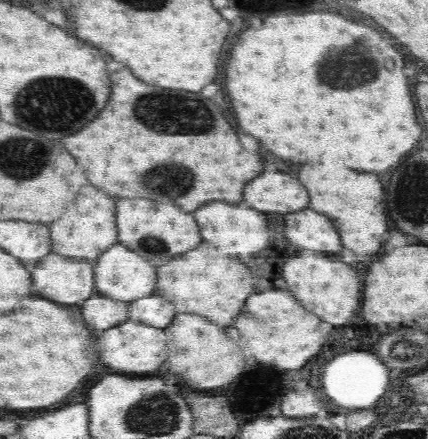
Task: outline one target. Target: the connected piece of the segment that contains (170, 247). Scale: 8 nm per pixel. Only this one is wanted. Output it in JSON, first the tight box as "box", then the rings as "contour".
{"box":[115,199,203,268],"contour":[[[121,199],[117,201],[115,223],[119,243],[149,260],[156,268],[167,263],[173,257],[199,247],[203,241],[200,227],[192,212],[185,213],[173,203],[145,201],[145,199]]]}

